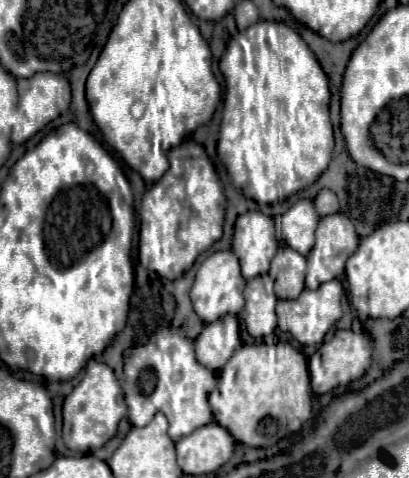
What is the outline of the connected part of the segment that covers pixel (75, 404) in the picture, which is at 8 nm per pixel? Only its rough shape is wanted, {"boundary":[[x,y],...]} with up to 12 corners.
{"boundary":[[90,360],[64,400],[64,444],[94,452],[126,416],[108,364]]}

